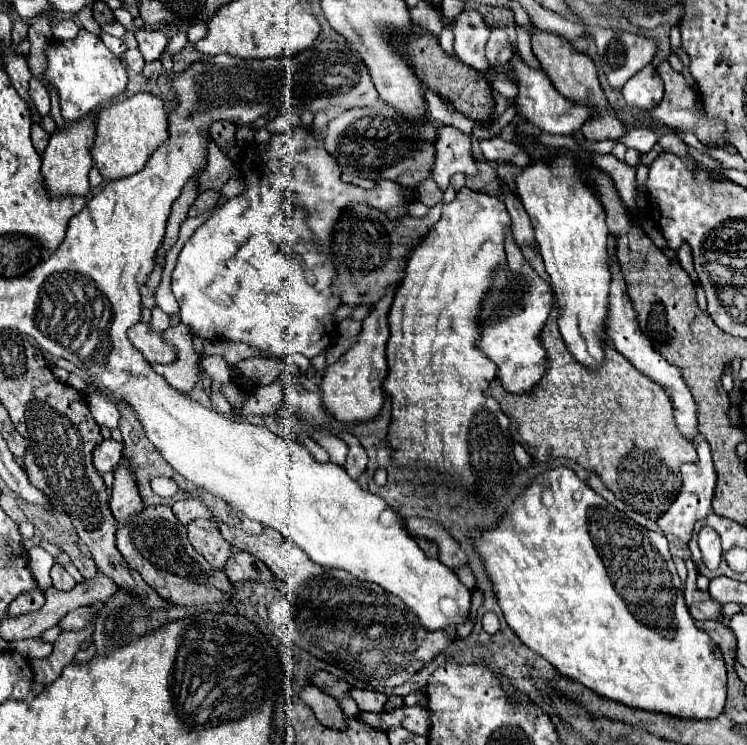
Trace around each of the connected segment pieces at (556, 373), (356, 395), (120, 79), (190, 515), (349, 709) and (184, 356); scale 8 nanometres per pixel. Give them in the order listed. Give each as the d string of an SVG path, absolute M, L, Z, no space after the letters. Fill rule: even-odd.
M556 308L548 316L548 322L540 334L542 346L548 352L550 366L544 374L544 380L528 392L528 394L510 394L504 392L504 388L494 380L488 386L488 394L498 400L502 406L502 412L512 422L512 438L522 444L522 448L540 462L546 462L548 458L570 458L578 462L582 468L596 472L604 486L624 504L634 508L636 512L648 516L650 520L658 520L668 506L676 500L676 494L680 490L680 466L684 462L696 462L696 448L692 442L684 440L680 436L680 430L674 422L674 408L672 400L664 392L662 386L648 380L642 372L638 372L620 352L616 352L612 346L606 346L606 360L600 366L600 370L590 372L588 368L576 364L576 360L566 350L562 336L558 332L556 324Z
M388 288L384 300L380 300L372 312L366 316L362 332L358 334L358 342L332 366L326 366L324 378L320 384L322 390L322 406L334 416L338 422L352 424L352 422L368 422L372 420L384 402L382 382L388 374L386 364L386 342L390 338L388 330L388 312L392 306L394 288Z
M80 30L74 40L50 40L46 44L44 56L44 80L58 92L60 112L66 122L84 118L86 114L90 114L98 106L104 106L106 102L110 102L126 90L128 78L122 60L114 56L98 36L86 30Z
M178 500L172 504L172 512L180 522L192 522L196 518L212 518L210 510L200 500Z
M346 696L346 698L338 698L336 702L340 704L340 708L342 708L342 712L344 712L346 716L358 716L358 714L360 714L356 702L354 702L350 696Z
M180 322L174 328L178 328L178 332L182 334L182 336L178 336L180 358L176 362L172 362L172 364L166 364L166 366L152 364L152 368L160 376L164 376L168 380L168 384L174 386L176 390L190 392L200 382L200 374L198 374L198 370L200 370L200 356L192 348L192 334L190 334L188 326L184 326ZM182 330L188 330L188 334L182 332Z

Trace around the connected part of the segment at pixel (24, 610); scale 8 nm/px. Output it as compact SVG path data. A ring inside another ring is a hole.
M34 588L30 592L20 594L10 606L8 606L8 616L20 616L20 614L30 614L36 612L44 606L44 590Z

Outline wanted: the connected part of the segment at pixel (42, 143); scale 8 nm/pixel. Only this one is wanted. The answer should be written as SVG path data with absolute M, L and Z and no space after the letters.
M34 124L32 126L32 142L34 142L34 148L38 150L38 154L44 154L48 140L50 140L50 134L40 124Z

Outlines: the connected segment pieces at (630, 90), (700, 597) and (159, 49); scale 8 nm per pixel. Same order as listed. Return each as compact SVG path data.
M652 64L644 66L638 74L634 74L622 88L622 96L626 106L638 112L650 112L652 106L660 104L664 96L662 80Z
M686 560L686 568L688 568L688 580L686 580L686 590L684 590L684 596L686 596L686 604L688 604L688 610L692 614L694 620L706 620L706 618L720 618L722 614L722 604L716 602L710 592L702 592L698 590L696 586L696 576L698 576L698 570L694 566L692 560Z
M142 28L134 36L138 40L138 50L142 52L146 62L154 62L164 52L164 48L168 44L168 38L160 30L144 30Z

